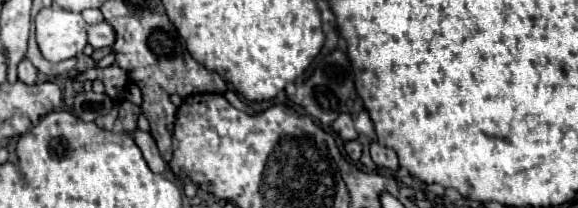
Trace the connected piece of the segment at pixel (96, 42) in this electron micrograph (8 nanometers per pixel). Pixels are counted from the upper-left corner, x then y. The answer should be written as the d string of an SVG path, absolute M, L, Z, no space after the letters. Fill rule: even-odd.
M97 23L97 25L89 25L87 27L87 35L89 35L89 45L93 49L101 49L101 47L109 47L115 43L115 31L109 23Z

